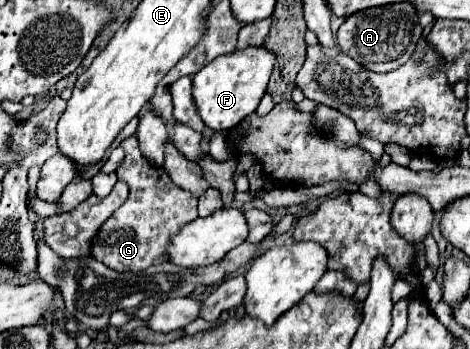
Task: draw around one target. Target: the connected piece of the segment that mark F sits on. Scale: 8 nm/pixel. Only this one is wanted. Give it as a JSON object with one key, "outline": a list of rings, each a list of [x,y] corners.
{"outline":[[[263,46],[247,48],[243,52],[235,50],[231,54],[219,56],[217,60],[211,60],[211,64],[205,64],[193,76],[193,102],[205,126],[211,130],[231,132],[235,126],[239,126],[239,122],[253,114],[267,90],[273,64],[275,56],[271,56]]]}

